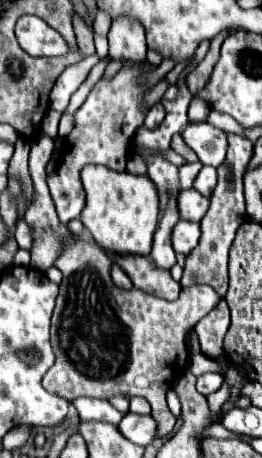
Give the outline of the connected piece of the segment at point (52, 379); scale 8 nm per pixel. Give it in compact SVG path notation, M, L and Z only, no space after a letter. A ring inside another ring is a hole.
M66 236L54 266L64 276L52 316L56 360L44 374L42 386L68 400L78 396L102 400L114 396L146 398L156 420L156 438L168 436L176 416L166 404L166 392L186 372L190 358L186 332L216 306L216 300L220 300L216 292L208 284L192 284L182 288L178 302L173 302L136 288L122 290L110 278L112 260L108 254L92 238L84 236Z

